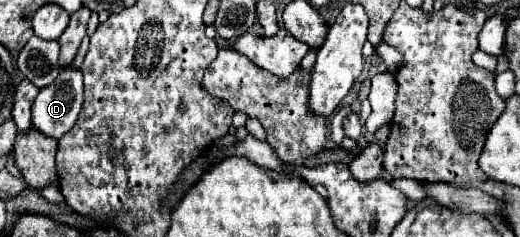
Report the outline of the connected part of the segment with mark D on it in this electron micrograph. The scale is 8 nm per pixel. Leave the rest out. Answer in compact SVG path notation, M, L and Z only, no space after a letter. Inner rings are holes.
M73 65L61 67L59 77L49 87L41 89L33 103L33 127L49 137L59 139L75 125L81 107L83 107L83 75Z

